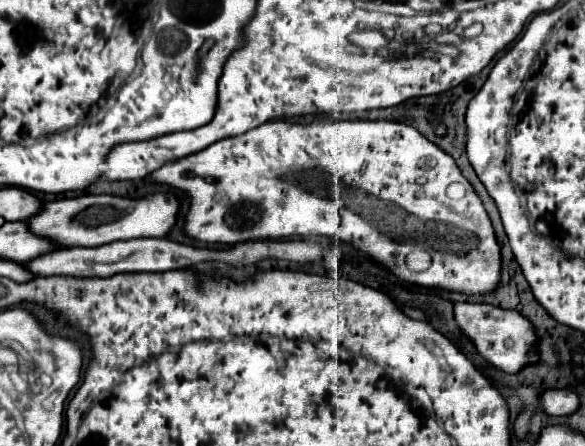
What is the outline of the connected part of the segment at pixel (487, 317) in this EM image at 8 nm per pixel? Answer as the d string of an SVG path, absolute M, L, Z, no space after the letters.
M463 302L463 304L455 306L455 322L461 328L461 332L477 346L477 352L489 364L493 364L495 368L499 368L503 372L515 374L525 364L537 360L535 330L533 330L531 322L515 310L503 310L503 308L495 308L495 306L489 306L489 304Z

